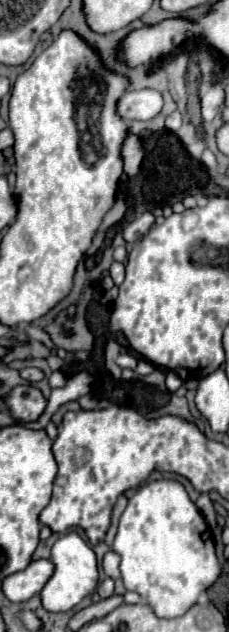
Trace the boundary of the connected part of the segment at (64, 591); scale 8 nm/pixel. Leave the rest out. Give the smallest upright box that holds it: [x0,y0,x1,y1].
[42,533,98,613]

